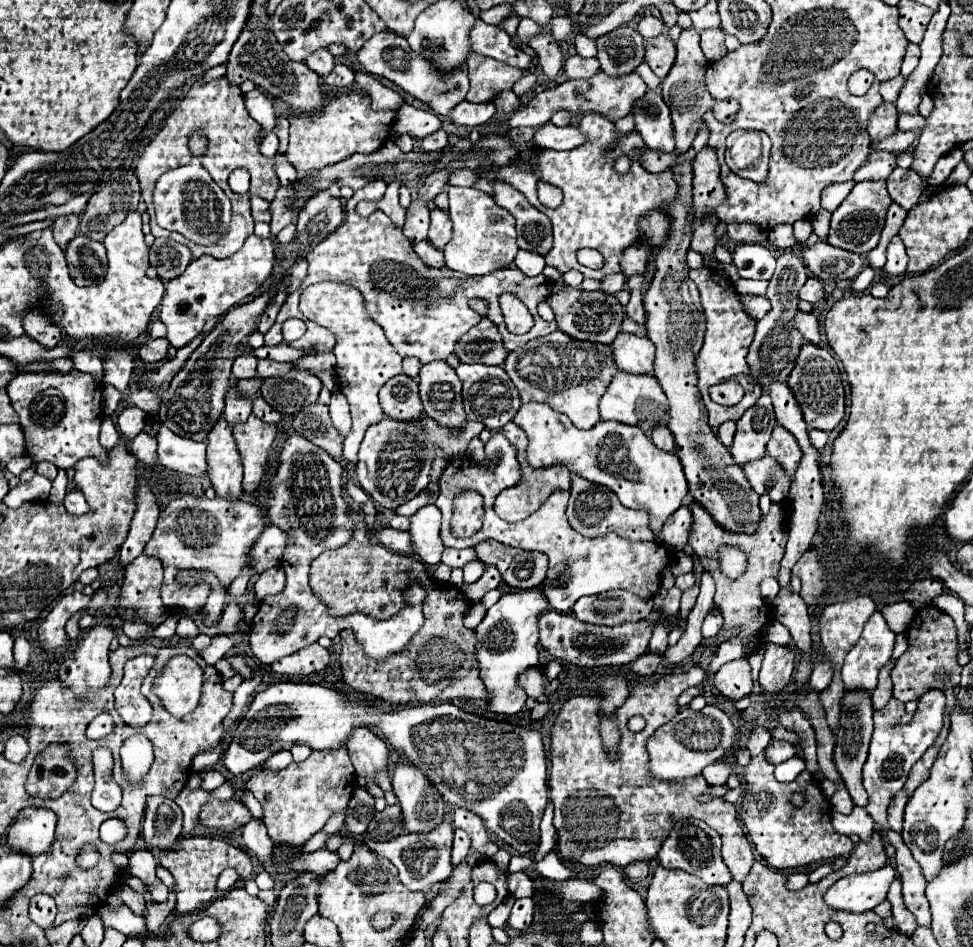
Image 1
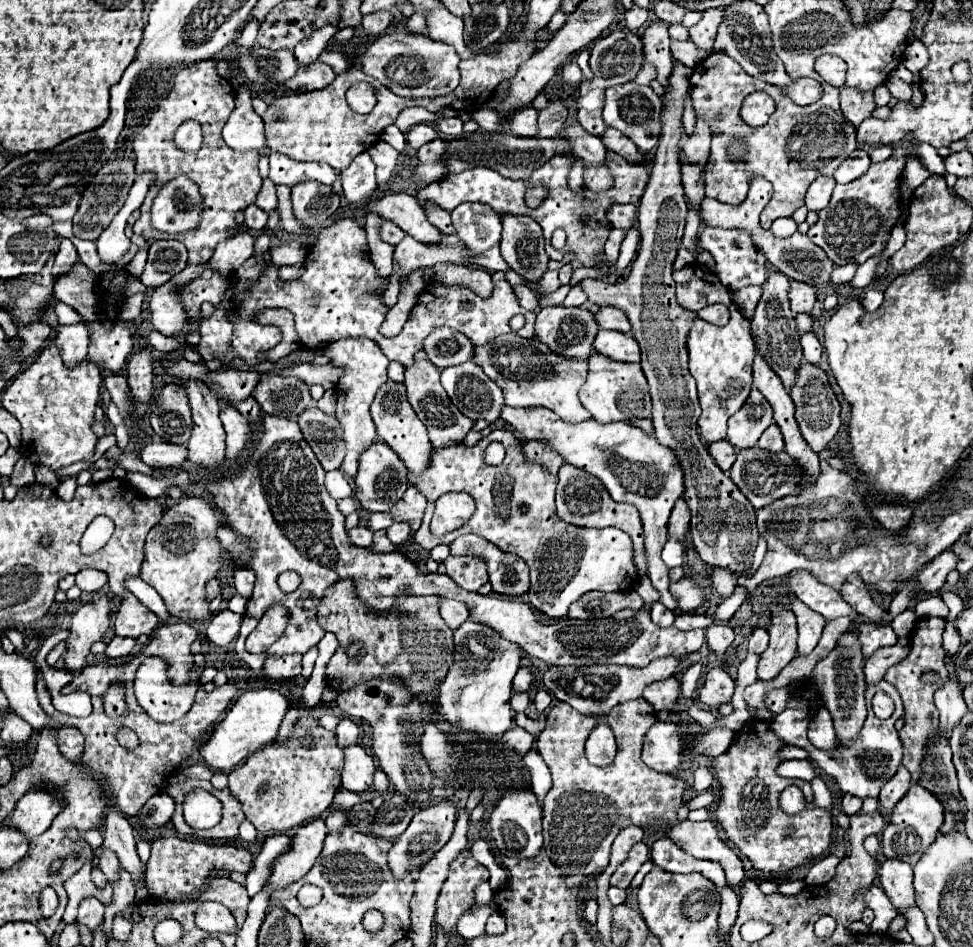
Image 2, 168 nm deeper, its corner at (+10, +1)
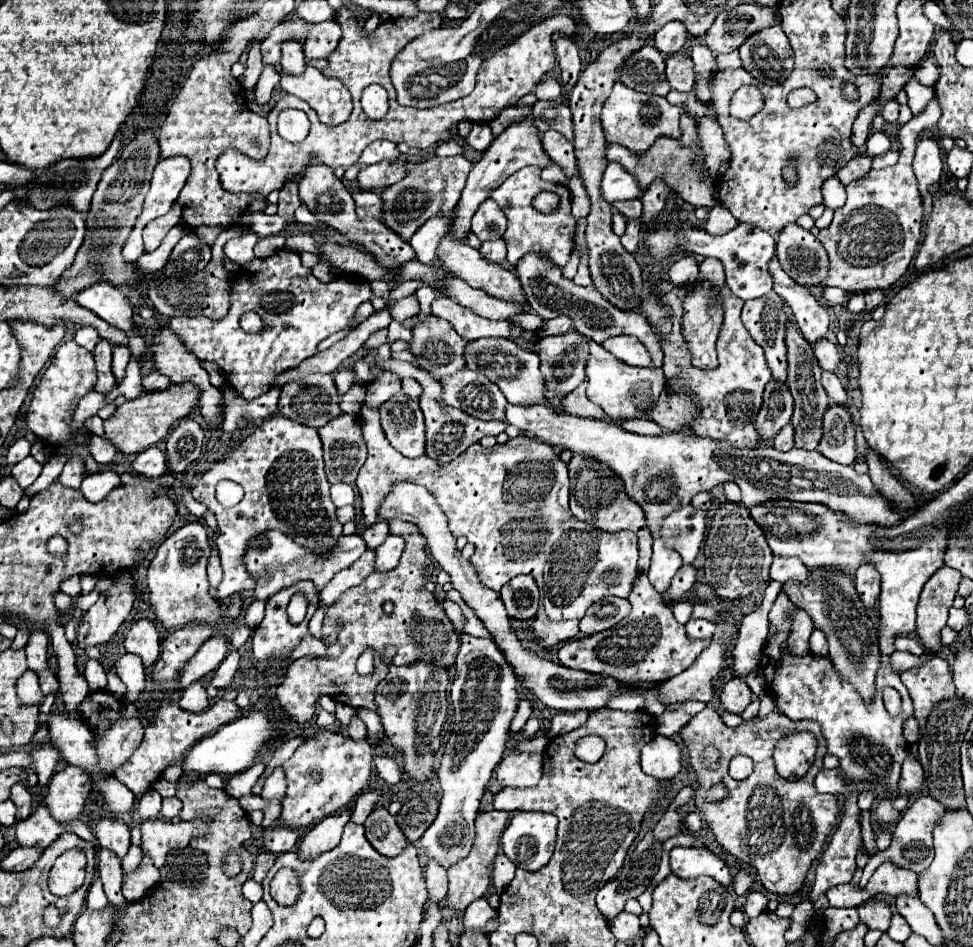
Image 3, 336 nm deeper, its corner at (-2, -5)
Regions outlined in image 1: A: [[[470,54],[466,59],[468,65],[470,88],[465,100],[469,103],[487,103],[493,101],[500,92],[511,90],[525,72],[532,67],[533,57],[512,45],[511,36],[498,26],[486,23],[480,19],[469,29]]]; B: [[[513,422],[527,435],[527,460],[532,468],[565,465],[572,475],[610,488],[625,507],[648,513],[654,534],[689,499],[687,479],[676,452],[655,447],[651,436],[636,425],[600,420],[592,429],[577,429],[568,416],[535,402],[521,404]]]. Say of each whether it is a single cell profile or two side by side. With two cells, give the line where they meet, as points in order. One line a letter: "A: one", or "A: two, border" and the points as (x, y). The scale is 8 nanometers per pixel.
A: two, border (471, 53), (474, 52), (495, 58), (511, 66), (522, 68), (525, 71)
B: one

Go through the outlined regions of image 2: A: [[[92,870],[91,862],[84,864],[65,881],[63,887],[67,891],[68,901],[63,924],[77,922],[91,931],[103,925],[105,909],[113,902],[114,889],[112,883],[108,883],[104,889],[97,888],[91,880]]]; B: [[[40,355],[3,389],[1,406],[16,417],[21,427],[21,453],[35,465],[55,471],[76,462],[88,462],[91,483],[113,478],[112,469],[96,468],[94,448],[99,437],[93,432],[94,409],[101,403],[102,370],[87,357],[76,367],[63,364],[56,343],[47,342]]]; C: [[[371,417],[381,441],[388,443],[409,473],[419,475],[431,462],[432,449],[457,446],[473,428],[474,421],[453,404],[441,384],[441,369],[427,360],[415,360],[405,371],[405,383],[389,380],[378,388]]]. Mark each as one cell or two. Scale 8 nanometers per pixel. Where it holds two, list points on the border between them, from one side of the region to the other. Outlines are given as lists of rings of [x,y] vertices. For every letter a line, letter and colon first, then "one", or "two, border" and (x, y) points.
A: two, border (106, 906), (97, 897), (85, 897), (78, 905), (75, 921)
B: one
C: two, border (405, 383), (407, 400), (417, 417), (425, 425), (428, 439), (433, 448)

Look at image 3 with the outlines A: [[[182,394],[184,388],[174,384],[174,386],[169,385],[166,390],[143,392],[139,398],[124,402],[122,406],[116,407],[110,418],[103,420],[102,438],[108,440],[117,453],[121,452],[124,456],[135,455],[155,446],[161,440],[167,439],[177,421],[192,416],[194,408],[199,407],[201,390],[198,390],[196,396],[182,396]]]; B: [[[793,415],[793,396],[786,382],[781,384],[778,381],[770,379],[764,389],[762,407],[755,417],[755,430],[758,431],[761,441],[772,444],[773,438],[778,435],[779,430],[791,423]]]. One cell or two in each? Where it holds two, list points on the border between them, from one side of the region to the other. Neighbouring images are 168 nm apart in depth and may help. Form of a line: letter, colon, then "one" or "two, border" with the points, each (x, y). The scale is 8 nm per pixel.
A: one
B: one

